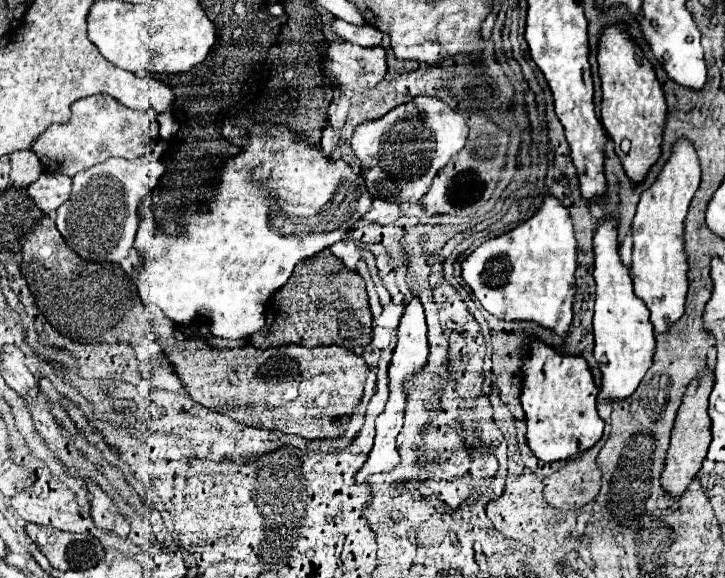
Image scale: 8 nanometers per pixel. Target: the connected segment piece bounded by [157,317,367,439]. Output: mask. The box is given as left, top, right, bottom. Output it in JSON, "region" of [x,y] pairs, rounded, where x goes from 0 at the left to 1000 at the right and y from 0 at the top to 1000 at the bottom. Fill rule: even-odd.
{"region":[[[269,548],[261,562],[241,562],[236,583],[217,583],[225,614],[241,638],[241,649],[250,656],[252,673],[272,697],[313,715],[319,725],[338,735],[385,742],[390,749],[407,749],[421,760],[448,760],[468,756],[473,746],[459,735],[465,721],[479,721],[487,715],[490,701],[501,687],[501,666],[506,649],[506,628],[498,614],[468,600],[468,597],[440,597],[423,604],[418,597],[390,597],[390,600],[349,600],[341,587],[321,593],[291,576],[291,555],[283,548]]]}

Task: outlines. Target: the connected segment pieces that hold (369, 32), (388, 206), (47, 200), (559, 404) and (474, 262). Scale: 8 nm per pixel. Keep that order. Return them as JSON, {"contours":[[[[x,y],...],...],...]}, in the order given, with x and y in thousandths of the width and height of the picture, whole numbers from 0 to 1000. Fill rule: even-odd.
{"contours":[[[[473,33],[459,36],[459,54],[470,67],[476,67],[481,74],[490,74],[490,78],[498,78],[498,81],[517,81],[517,78],[526,74],[526,64],[528,64],[528,57],[520,54],[517,47],[509,47],[509,43],[492,47],[492,43],[476,40]]],[[[514,344],[512,362],[498,379],[512,382],[512,386],[523,386],[523,389],[534,389],[534,386],[545,386],[550,375],[553,375],[553,358],[548,351]]],[[[59,299],[48,317],[40,320],[40,341],[62,369],[76,365],[98,337],[98,306],[84,299]]],[[[735,583],[719,631],[719,701],[727,725],[727,766],[746,798],[788,794],[818,773],[832,753],[832,725],[823,718],[823,680],[815,635],[801,614],[782,614]]],[[[757,334],[749,341],[749,351],[743,355],[735,375],[730,375],[727,382],[716,386],[710,396],[694,407],[674,410],[658,431],[652,431],[636,452],[636,483],[641,486],[641,493],[650,497],[661,524],[683,548],[697,555],[724,555],[724,552],[741,555],[749,566],[757,566],[771,580],[779,580],[790,552],[788,528],[793,510],[793,462],[796,462],[793,448],[796,448],[796,417],[790,407],[790,382],[785,362],[763,334]],[[680,441],[702,441],[702,490],[697,490],[697,497],[669,497],[669,490],[663,490],[663,462],[669,462],[669,448],[680,448]]]]}

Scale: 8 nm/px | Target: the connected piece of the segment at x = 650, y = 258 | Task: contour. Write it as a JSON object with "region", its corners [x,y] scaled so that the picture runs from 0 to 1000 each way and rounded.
{"region":[[[937,237],[926,251],[926,268],[906,303],[906,313],[884,334],[873,379],[873,455],[870,479],[876,510],[890,521],[898,538],[903,573],[920,573],[945,538],[948,510],[948,455],[942,434],[942,379],[948,358],[964,324],[964,275],[956,247]]]}

